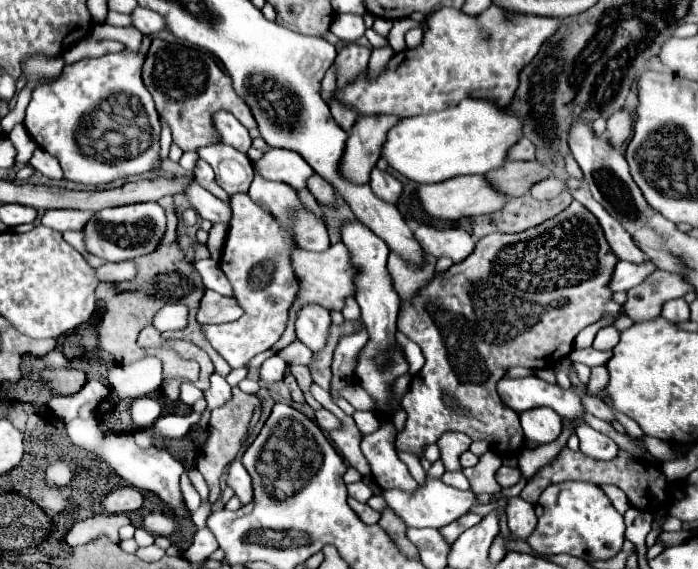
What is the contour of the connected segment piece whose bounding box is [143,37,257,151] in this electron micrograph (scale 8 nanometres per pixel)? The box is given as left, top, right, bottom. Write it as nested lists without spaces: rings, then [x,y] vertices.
[[[155,37],[143,63],[143,83],[153,95],[159,115],[169,123],[173,131],[173,143],[183,151],[197,151],[197,147],[217,141],[213,129],[213,113],[219,109],[235,113],[247,129],[257,127],[255,117],[251,117],[251,109],[235,93],[231,77],[203,49],[175,45]]]

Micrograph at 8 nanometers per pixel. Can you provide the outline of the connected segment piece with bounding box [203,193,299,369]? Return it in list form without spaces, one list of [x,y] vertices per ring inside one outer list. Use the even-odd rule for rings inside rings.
[[[237,193],[229,197],[233,209],[233,221],[229,225],[227,243],[221,255],[221,269],[229,277],[235,299],[245,309],[245,315],[233,323],[203,325],[203,331],[213,349],[233,367],[245,367],[255,355],[271,349],[287,327],[289,307],[299,293],[299,279],[293,273],[291,253],[297,249],[295,239],[283,229],[281,221],[259,209],[249,193]]]

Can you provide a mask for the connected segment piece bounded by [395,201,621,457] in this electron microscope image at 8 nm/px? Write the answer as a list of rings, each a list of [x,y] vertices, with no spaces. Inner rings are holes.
[[[573,201],[559,215],[523,233],[491,233],[479,239],[467,259],[451,265],[443,273],[435,273],[415,297],[401,301],[397,329],[421,347],[425,365],[411,377],[403,397],[407,425],[397,435],[395,445],[401,451],[421,457],[423,447],[435,443],[445,431],[461,431],[473,441],[487,441],[499,455],[519,453],[525,443],[519,415],[501,403],[498,394],[493,394],[493,383],[501,379],[501,373],[517,365],[531,369],[557,367],[573,351],[573,339],[583,327],[599,321],[605,313],[621,313],[621,305],[613,301],[609,289],[615,263],[617,257],[607,245],[595,215],[579,205],[579,201]],[[443,391],[453,395],[467,413],[447,409],[441,399]]]

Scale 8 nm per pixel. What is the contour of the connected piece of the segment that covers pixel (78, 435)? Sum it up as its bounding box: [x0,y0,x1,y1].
[65,419,185,513]

